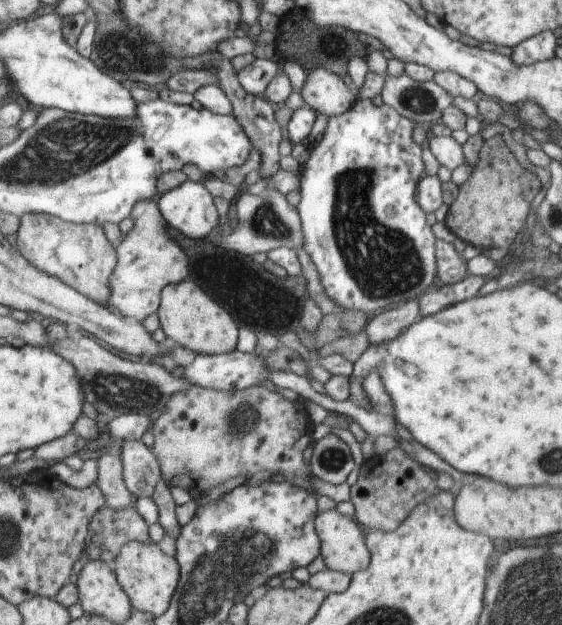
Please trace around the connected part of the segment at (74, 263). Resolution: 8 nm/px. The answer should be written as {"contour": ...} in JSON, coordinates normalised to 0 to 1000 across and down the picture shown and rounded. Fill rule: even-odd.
{"contour":[[[46,341],[39,344],[36,357],[30,389],[39,411],[46,411],[68,432],[128,458],[139,469],[165,478],[178,490],[196,491],[190,486],[198,478],[198,443],[208,429],[208,402],[194,389],[181,362],[171,357],[126,357],[82,341]]]}

